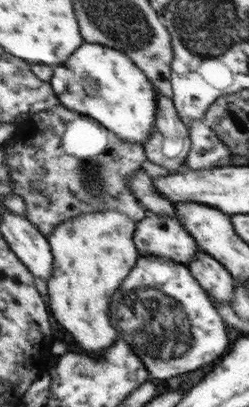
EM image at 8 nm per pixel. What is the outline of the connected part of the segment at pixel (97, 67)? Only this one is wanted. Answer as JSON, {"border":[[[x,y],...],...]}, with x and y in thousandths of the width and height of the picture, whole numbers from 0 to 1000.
{"border":[[[337,103],[329,118],[313,118],[313,138],[297,138],[297,147],[281,147],[281,157],[249,155],[245,160],[249,167],[217,165],[201,206],[213,209],[213,224],[229,229],[241,256],[257,265],[373,290],[462,324],[506,351],[574,356],[594,346],[627,295],[627,211],[526,140],[426,111]]]}

